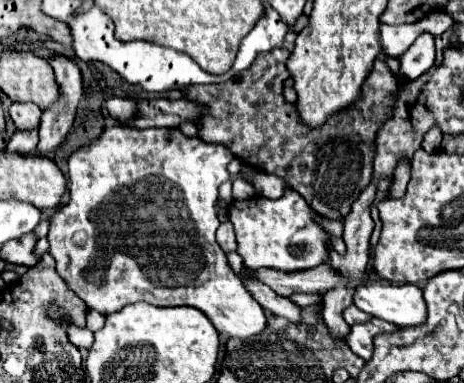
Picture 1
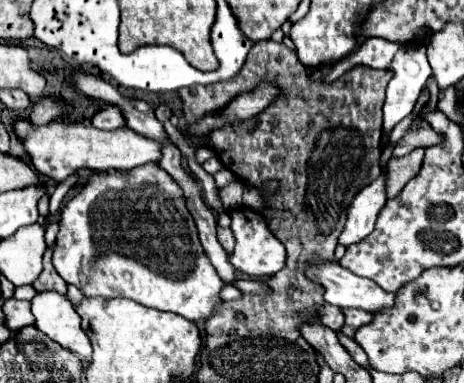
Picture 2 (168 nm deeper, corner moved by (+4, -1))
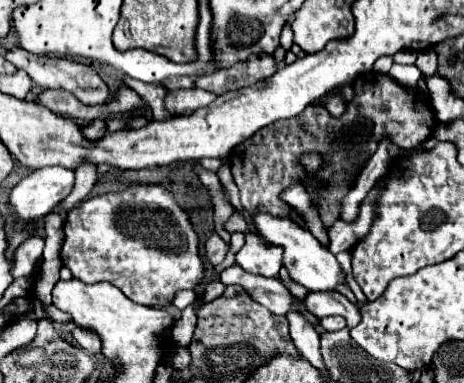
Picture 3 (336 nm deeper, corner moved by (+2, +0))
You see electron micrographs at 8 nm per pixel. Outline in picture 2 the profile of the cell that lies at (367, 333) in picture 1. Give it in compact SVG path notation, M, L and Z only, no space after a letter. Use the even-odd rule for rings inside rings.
M344 308L344 314L346 314L346 324L344 324L344 328L342 328L340 332L344 332L344 334L346 334L348 338L352 338L352 340L354 340L356 328L372 322L372 314L364 312L364 310L356 310L356 308L348 310L348 308Z

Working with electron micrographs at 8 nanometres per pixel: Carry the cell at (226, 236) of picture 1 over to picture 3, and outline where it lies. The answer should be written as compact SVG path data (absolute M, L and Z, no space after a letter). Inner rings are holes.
M212 233L210 237L208 237L208 241L204 243L204 253L206 253L206 259L208 259L208 263L212 265L212 267L216 267L216 265L220 265L222 261L224 261L224 257L226 257L226 253L228 253L228 243L224 243L222 239L220 239L220 235L218 233Z

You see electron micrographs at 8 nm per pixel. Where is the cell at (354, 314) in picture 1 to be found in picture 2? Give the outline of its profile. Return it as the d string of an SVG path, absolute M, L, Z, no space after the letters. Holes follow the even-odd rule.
M324 304L320 312L322 312L322 322L324 322L324 326L328 326L328 328L332 328L332 330L336 330L336 332L344 326L344 312L342 312L340 308L336 308L336 306L332 306L332 304Z

